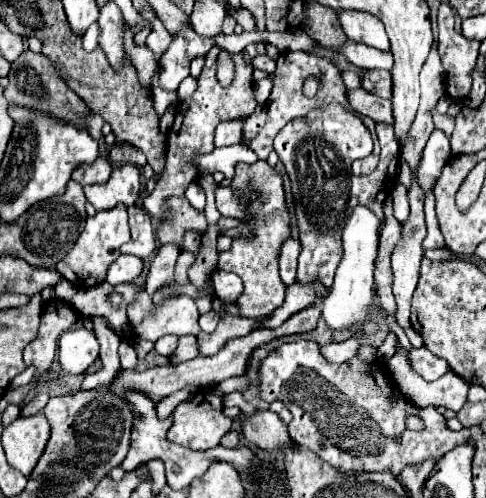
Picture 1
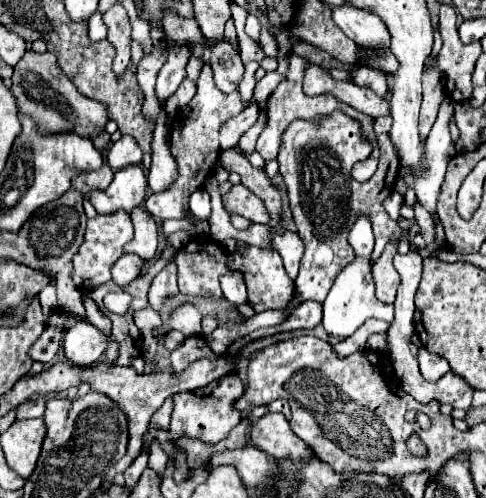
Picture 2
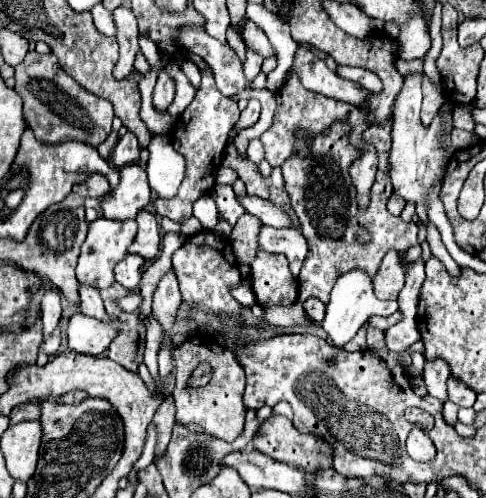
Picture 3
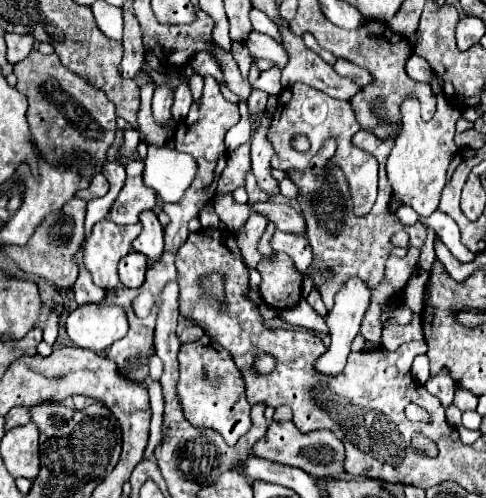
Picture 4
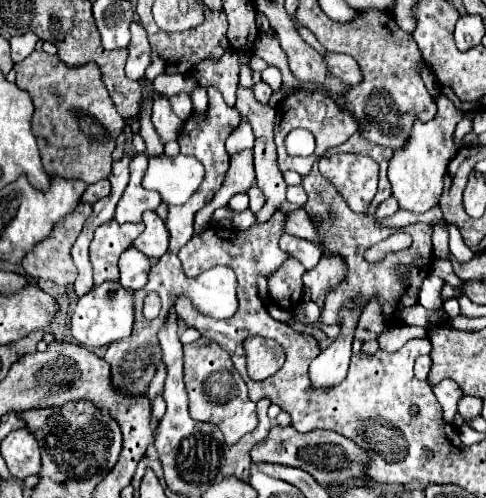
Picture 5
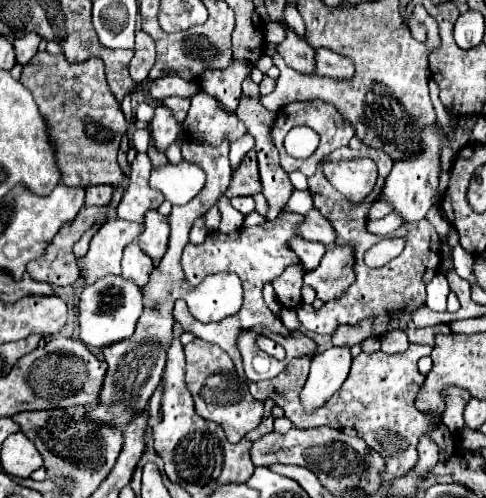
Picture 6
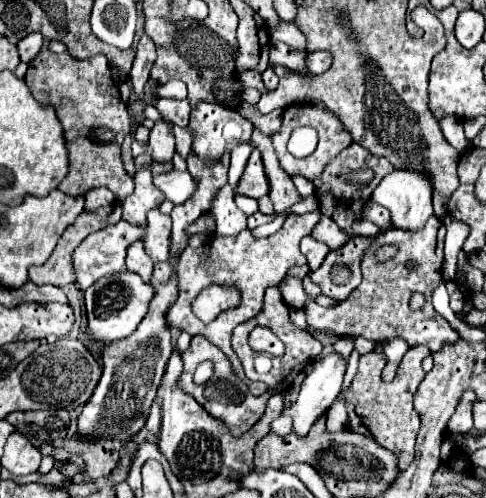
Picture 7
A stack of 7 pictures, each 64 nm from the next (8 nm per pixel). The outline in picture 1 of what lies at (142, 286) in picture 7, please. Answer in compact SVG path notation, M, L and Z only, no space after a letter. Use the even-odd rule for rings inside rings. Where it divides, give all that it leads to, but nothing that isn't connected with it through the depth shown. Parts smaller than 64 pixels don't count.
M84 326L68 330L60 336L58 360L68 374L82 374L92 366L100 356L100 342L96 334Z

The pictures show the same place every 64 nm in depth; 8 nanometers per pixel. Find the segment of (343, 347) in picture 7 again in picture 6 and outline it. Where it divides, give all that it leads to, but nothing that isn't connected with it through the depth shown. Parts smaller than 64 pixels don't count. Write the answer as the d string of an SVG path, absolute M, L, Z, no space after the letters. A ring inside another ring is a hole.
M366 320L366 322L360 322L358 326L340 326L332 336L332 344L352 348L360 340L366 340L366 338L373 336L372 320Z

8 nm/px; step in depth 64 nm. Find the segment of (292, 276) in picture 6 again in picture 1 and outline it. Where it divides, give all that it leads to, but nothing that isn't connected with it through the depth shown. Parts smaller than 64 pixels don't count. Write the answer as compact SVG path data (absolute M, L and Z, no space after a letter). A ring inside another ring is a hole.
M256 236L256 240L234 240L232 248L220 254L218 260L220 270L234 272L244 282L244 294L238 298L242 316L246 318L266 316L272 310L280 308L280 304L284 304L286 286L280 282L280 268L278 268L278 254L284 238L288 236Z

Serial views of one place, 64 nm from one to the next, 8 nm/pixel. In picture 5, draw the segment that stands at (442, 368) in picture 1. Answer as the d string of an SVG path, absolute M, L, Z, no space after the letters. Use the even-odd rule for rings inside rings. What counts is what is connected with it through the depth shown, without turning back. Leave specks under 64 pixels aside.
M442 380L438 386L434 386L434 394L444 408L444 420L448 424L454 424L454 418L458 414L458 402L462 400L464 392L452 380Z

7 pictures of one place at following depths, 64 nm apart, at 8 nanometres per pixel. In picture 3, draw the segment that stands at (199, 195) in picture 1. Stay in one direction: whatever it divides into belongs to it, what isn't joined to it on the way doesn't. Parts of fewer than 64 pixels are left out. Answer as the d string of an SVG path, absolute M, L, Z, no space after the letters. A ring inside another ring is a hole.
M204 196L202 200L196 200L194 204L194 216L200 220L202 228L206 230L212 230L214 228L214 222L218 220L218 210L216 210L216 204L212 200L212 196Z

